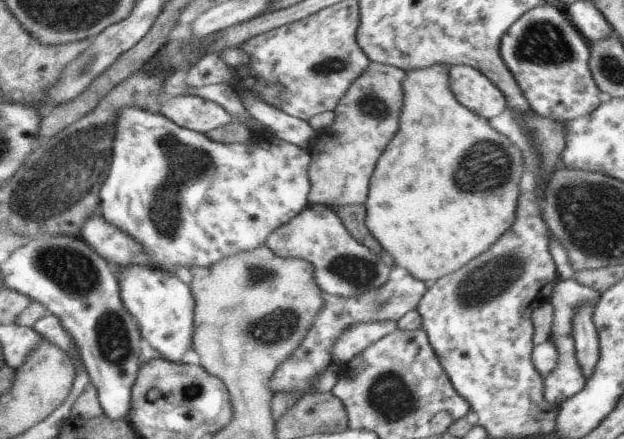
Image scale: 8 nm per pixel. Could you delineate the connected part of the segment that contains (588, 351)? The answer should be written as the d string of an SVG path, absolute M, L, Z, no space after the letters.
M584 305L574 317L573 334L575 340L576 358L584 371L587 381L591 380L600 360L600 341L592 318L595 305Z

